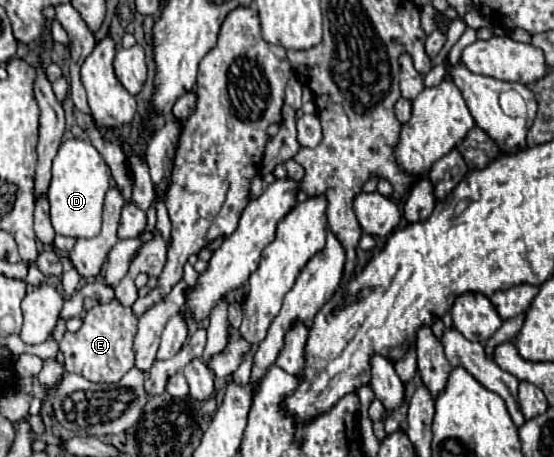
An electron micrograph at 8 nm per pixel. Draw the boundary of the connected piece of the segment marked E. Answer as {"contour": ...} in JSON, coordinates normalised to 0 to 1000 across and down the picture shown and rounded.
{"contour":[[[211,656],[200,665],[168,670],[153,691],[150,713],[132,731],[121,726],[106,748],[106,766],[117,783],[117,810],[164,836],[215,836],[240,805],[236,753],[244,740],[244,718],[247,696],[240,691],[236,674],[218,670]]]}

